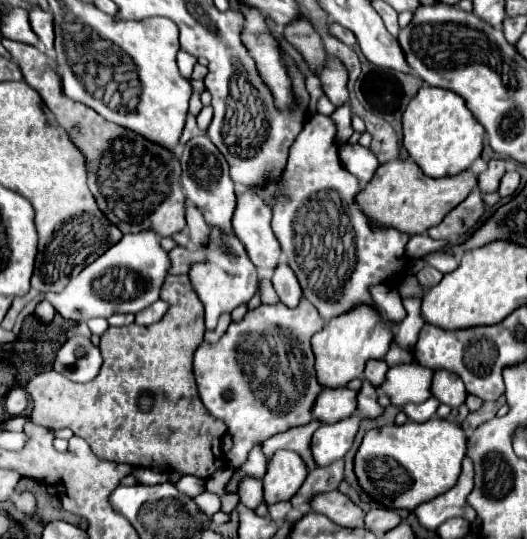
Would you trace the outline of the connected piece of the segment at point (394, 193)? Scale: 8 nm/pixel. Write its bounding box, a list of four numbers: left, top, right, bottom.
[356,161,476,237]

